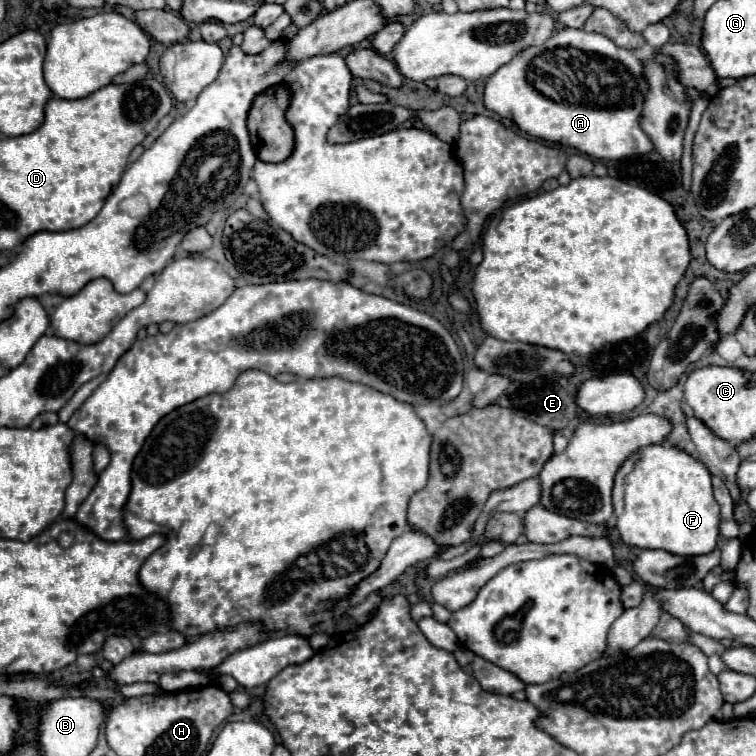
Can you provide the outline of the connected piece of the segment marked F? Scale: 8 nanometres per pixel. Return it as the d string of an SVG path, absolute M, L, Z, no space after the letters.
M654 444L640 448L634 456L630 456L616 474L614 480L614 514L616 514L616 530L624 544L636 548L650 550L666 550L676 556L702 556L716 550L720 542L720 506L714 500L712 492L712 474L708 468L694 460L690 454L670 446L670 444Z

